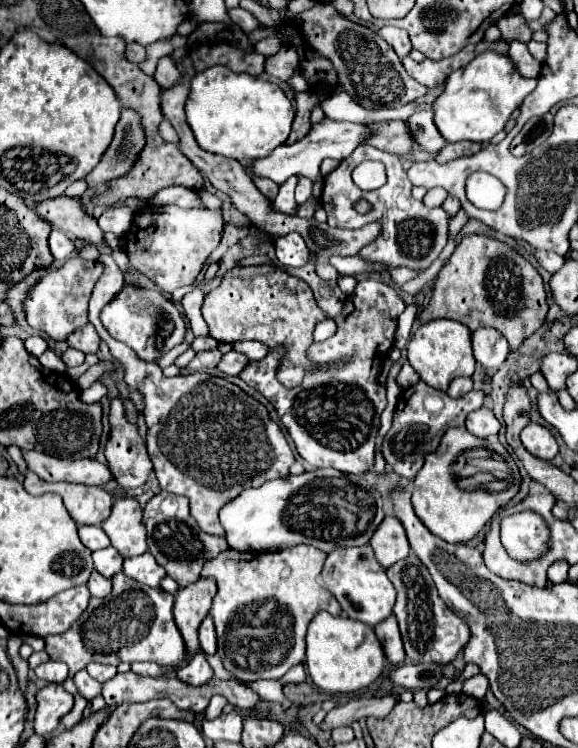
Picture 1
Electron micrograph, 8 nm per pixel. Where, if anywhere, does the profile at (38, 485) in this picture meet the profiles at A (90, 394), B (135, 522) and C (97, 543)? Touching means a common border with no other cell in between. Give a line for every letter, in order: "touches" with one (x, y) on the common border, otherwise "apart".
A: apart
B: touches (109, 513)
C: touches (90, 525)

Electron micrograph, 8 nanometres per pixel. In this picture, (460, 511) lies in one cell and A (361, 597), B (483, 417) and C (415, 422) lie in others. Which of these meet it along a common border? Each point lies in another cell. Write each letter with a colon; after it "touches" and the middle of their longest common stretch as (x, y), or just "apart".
A: apart
B: touches (475, 435)
C: touches (436, 450)

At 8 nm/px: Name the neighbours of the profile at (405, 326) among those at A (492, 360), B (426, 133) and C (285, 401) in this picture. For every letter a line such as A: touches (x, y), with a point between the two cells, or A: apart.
A: apart
B: apart
C: touches (397, 324)

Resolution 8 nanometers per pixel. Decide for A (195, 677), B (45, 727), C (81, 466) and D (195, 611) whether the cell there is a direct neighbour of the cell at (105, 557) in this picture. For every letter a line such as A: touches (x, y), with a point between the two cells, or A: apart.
A: apart
B: apart
C: apart
D: apart

